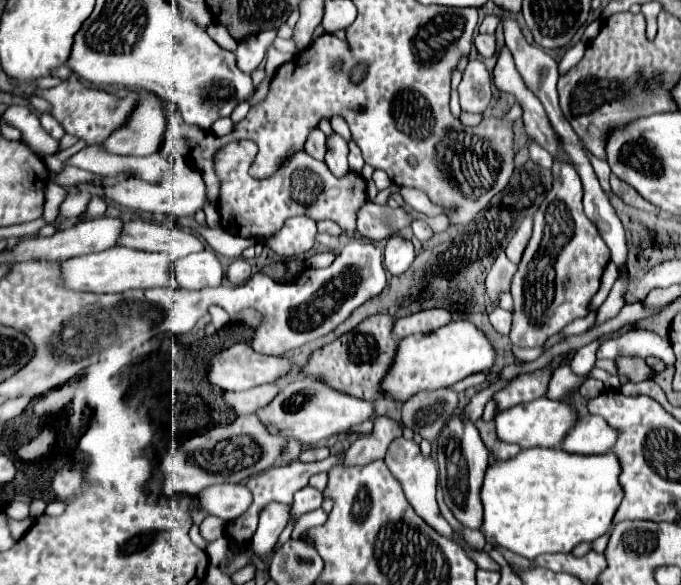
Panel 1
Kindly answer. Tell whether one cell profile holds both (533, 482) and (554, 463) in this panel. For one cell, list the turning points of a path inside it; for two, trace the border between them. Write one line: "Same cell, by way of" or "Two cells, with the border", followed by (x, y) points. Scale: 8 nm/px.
Same cell, by way of (544, 470)

